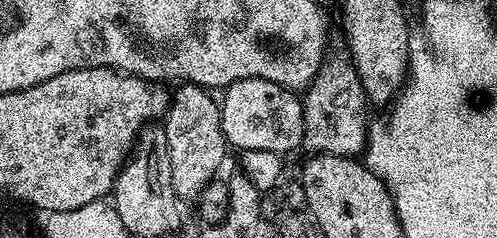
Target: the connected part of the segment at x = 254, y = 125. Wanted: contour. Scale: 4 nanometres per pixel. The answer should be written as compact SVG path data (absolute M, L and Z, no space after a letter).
M244 78L235 80L231 85L224 87L220 95L221 127L226 143L230 147L237 146L238 151L258 150L259 152L275 152L276 154L288 155L288 150L300 147L305 141L305 108L302 99L292 90L285 86L275 84L271 80L262 78Z

